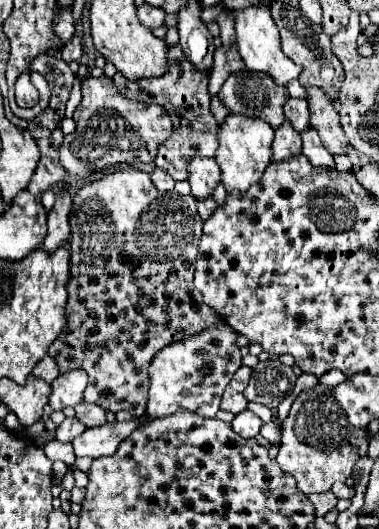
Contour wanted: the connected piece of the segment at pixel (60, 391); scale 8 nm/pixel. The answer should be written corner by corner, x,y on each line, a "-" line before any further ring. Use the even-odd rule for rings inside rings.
83,370
59,376
51,384
49,406
53,410
63,410
63,408
69,408
69,406
71,408
77,406
81,402
81,398
83,398
85,386
87,386
87,376
85,376

